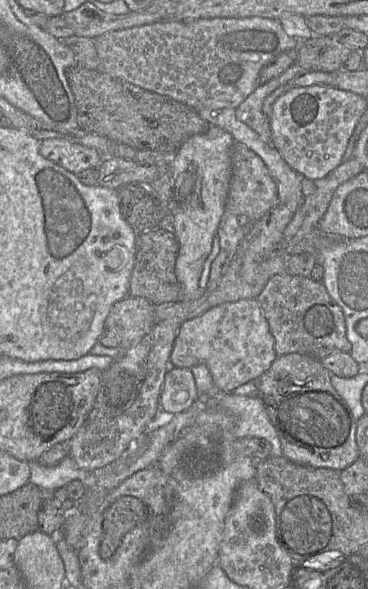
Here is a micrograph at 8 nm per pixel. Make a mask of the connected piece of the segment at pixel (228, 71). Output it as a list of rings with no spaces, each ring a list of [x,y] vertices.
[[[201,18],[163,20],[106,32],[94,39],[102,72],[171,97],[199,110],[236,109],[259,84],[262,67],[282,52],[296,51],[300,41],[286,34],[276,19]]]

